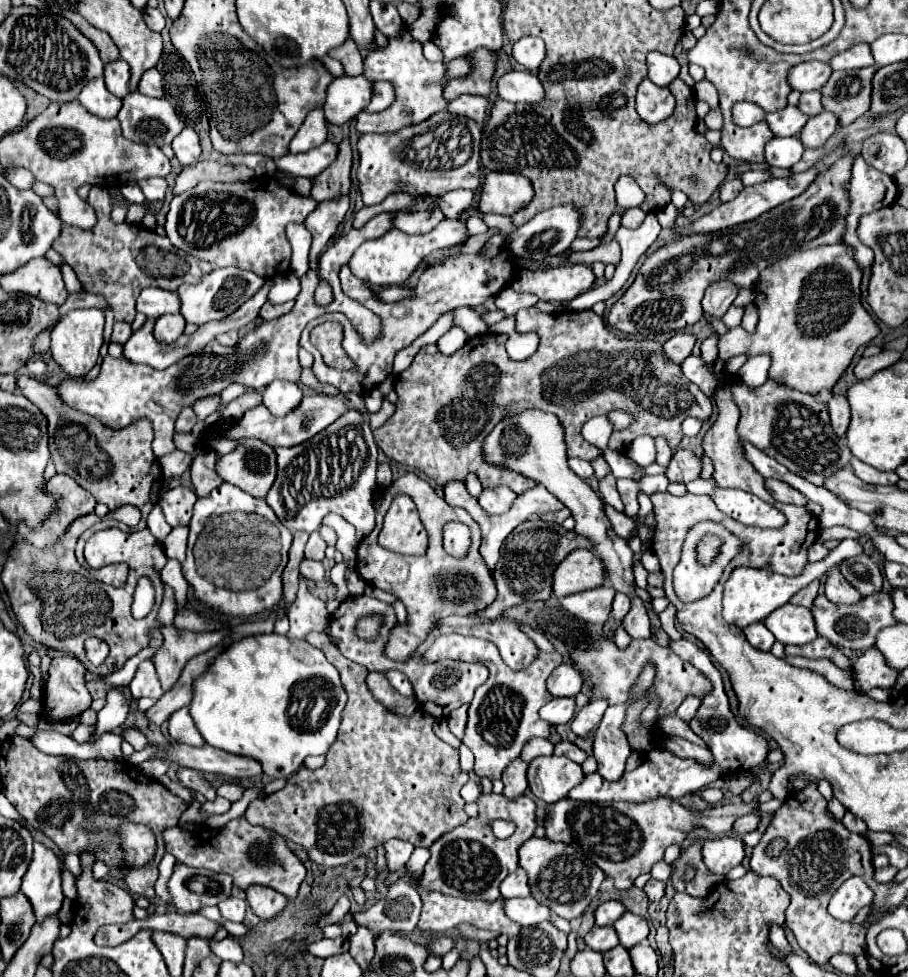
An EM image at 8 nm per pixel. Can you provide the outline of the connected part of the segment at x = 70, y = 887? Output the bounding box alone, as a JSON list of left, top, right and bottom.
[62,867,76,901]

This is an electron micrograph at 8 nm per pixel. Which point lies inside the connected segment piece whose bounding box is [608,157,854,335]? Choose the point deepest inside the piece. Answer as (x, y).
(666, 295)

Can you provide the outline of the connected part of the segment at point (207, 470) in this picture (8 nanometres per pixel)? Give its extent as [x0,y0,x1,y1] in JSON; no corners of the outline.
[190,449,224,497]

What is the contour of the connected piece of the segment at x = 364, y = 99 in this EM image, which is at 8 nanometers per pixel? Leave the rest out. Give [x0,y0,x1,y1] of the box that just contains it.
[324,77,372,125]

